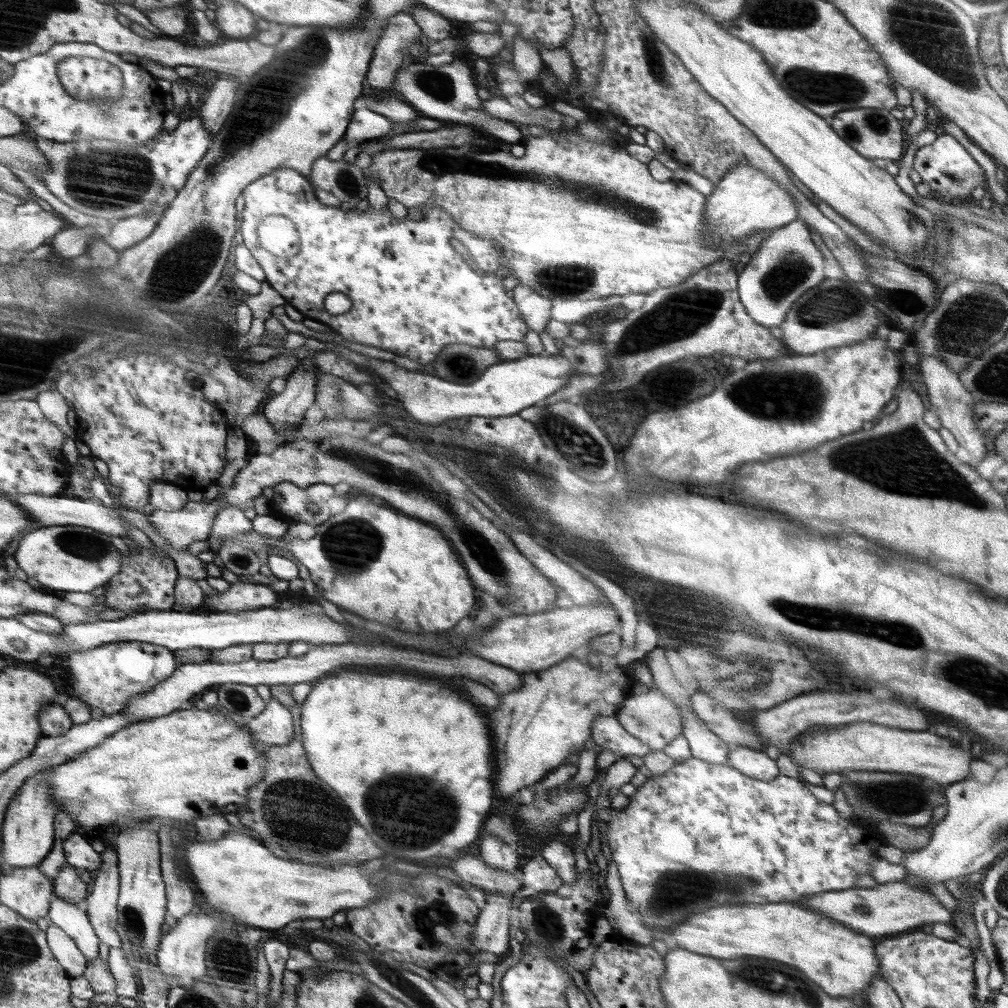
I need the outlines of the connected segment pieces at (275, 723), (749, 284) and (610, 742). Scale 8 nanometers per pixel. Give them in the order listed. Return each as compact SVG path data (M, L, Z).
M271 697L264 710L247 723L254 741L268 746L288 745L294 737L292 714L277 698Z
M796 219L774 229L751 260L738 270L739 298L757 323L770 328L786 320L788 310L812 288L824 281L824 258L810 240L804 221Z
M596 715L596 721L592 721L591 738L600 743L603 751L612 750L623 758L631 755L644 758L652 752L644 742L624 730L614 715Z

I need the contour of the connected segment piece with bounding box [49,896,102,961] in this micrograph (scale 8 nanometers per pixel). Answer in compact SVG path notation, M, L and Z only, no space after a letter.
M56 896L49 916L52 922L66 930L79 943L78 947L86 954L89 961L98 959L102 940L92 924L87 909Z

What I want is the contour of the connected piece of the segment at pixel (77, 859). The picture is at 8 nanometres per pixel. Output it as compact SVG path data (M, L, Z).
M77 831L66 839L64 850L66 850L67 860L69 865L78 868L85 874L93 872L99 875L99 869L104 863L104 856L94 850L92 842L86 840L86 836L88 836L86 833Z

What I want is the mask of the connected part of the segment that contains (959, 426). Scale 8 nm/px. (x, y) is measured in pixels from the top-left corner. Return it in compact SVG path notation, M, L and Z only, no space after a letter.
M926 356L926 358L921 359L919 372L920 376L918 378L922 378L922 384L926 384L922 388L928 388L924 391L928 396L929 406L935 406L938 409L938 417L942 427L948 428L955 436L959 446L970 453L972 458L970 458L968 464L976 468L985 458L986 448L984 448L984 440L980 440L982 432L976 428L977 423L974 421L974 408L976 405L971 392L962 385L962 381L960 381L960 377L956 372L950 370L944 362L940 362L934 356Z

